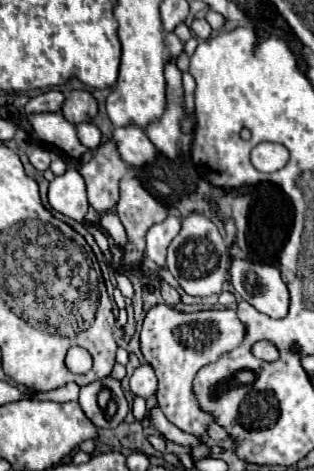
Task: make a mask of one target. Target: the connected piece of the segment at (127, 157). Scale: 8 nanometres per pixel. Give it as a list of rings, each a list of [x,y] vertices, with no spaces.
[[[137,126],[115,128],[111,138],[115,140],[121,158],[133,166],[153,164],[157,160],[157,148],[147,138],[147,134]]]

